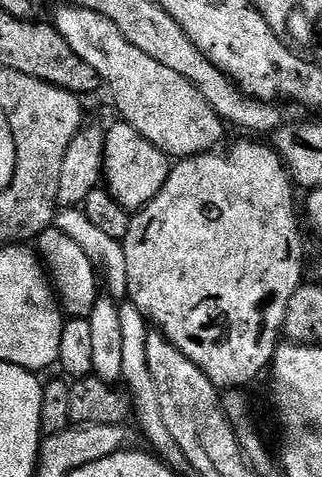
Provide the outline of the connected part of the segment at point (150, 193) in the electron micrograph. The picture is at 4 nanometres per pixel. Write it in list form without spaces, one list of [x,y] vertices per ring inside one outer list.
[[[121,120],[115,122],[111,130],[105,131],[106,144],[102,165],[104,186],[123,209],[137,212],[143,210],[158,195],[160,188],[164,188],[172,169],[172,158],[156,148],[156,144],[144,140],[144,136],[136,132],[136,128]]]

